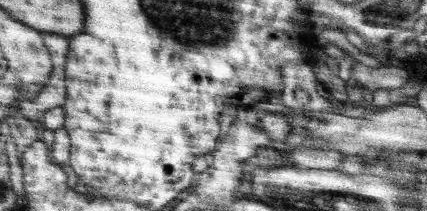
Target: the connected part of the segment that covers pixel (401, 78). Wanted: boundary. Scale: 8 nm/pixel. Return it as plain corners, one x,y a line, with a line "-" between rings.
354,64
352,66
351,81
356,82
364,89
372,92
379,89
400,89
409,82
410,75
407,70
397,68
392,65
389,67
369,68
364,64

